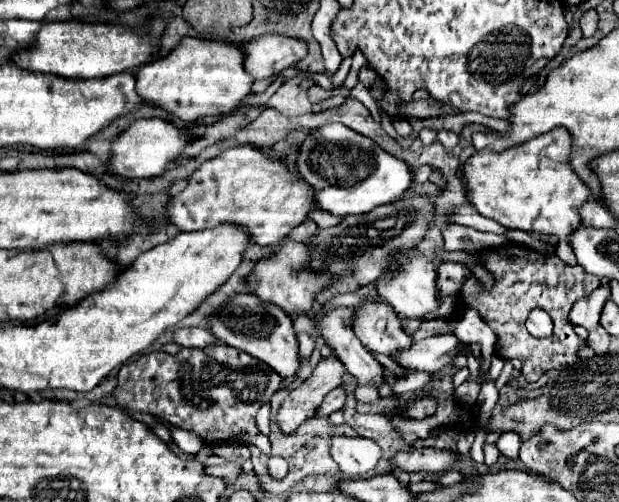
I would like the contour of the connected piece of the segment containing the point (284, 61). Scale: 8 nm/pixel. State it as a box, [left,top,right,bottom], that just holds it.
[242,33,308,79]

